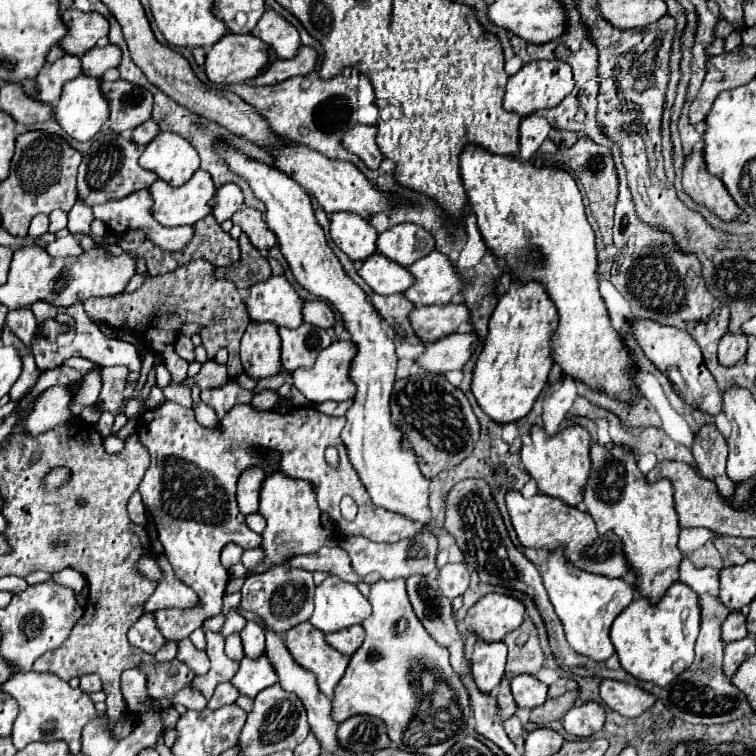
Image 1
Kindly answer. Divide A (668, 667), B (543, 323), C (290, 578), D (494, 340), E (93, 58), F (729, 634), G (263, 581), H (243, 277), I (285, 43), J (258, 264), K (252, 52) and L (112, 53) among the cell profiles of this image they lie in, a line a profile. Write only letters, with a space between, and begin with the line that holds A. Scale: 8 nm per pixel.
A
B D
C G
E L
F
H J
I
K

